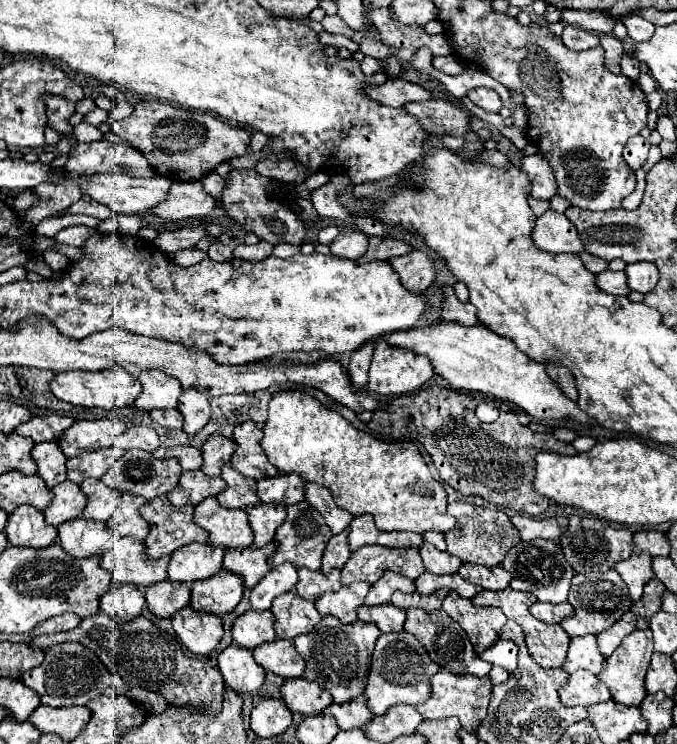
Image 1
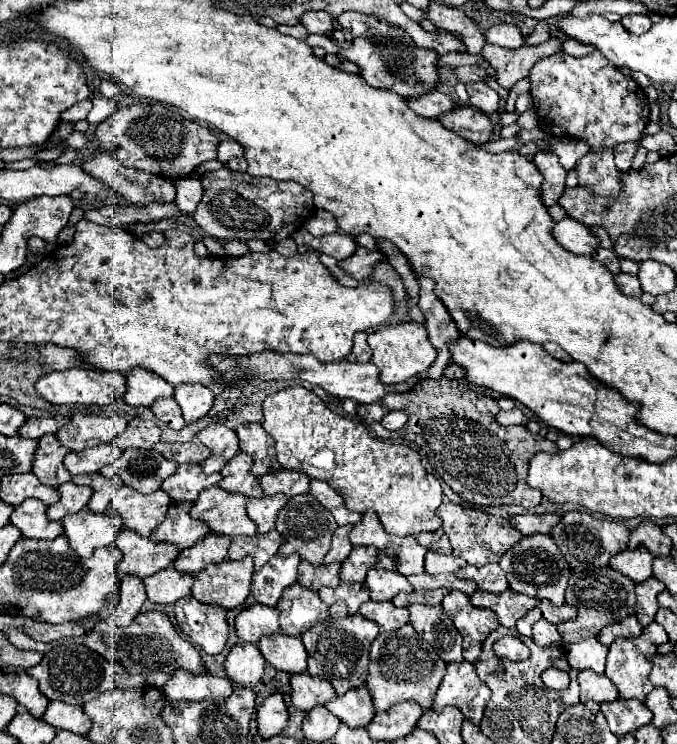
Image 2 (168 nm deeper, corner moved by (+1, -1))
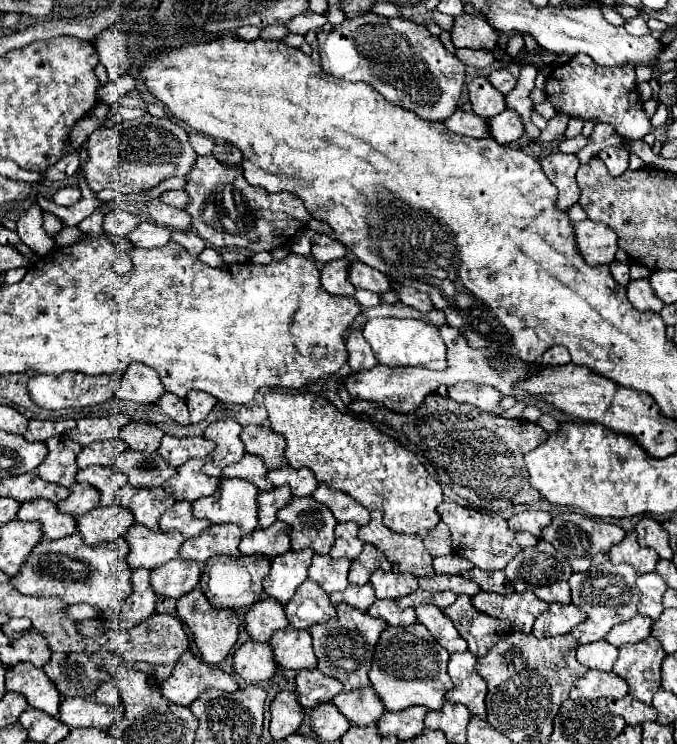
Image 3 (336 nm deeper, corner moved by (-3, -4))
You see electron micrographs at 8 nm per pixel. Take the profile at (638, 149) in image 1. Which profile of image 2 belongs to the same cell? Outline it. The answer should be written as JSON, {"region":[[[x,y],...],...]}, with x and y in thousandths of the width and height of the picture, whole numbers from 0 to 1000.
{"region":[[[925,191],[925,194],[910,196],[907,218],[910,218],[910,226],[916,231],[928,231],[931,228],[931,220],[934,220],[934,212],[939,207],[939,199],[942,199],[942,191]]]}

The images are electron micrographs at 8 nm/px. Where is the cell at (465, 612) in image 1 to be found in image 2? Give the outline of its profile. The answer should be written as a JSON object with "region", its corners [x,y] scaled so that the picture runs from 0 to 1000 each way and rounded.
{"region":[[[665,796],[653,806],[656,823],[668,831],[671,841],[682,852],[685,863],[685,887],[703,890],[709,876],[712,876],[712,863],[739,841],[736,831],[727,820],[721,817],[703,817],[691,809],[691,801],[685,796]]]}

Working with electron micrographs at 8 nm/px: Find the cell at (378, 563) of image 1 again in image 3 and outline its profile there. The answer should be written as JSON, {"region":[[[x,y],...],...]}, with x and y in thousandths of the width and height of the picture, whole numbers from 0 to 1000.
{"region":[[[538,733],[532,749],[523,751],[520,759],[517,759],[514,781],[517,781],[520,786],[538,786],[538,784],[544,784],[547,773],[549,773],[555,765],[576,767],[579,759],[570,754],[570,749],[567,749],[555,735]]]}

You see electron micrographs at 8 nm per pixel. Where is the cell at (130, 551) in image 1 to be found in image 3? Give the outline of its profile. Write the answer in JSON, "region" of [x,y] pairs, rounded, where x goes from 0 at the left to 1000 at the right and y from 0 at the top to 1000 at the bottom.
{"region":[[[195,706],[186,716],[186,727],[192,733],[189,759],[192,765],[230,765],[263,746],[263,738],[272,730],[266,716],[242,716],[233,711],[213,711],[210,706]]]}

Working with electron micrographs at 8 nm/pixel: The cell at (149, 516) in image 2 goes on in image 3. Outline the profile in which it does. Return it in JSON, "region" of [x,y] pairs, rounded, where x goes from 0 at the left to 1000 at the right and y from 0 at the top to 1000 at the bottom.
{"region":[[[183,652],[171,660],[174,679],[183,679],[195,687],[198,700],[219,711],[233,711],[233,695],[251,684],[260,673],[251,663],[236,657],[201,657],[195,652]]]}

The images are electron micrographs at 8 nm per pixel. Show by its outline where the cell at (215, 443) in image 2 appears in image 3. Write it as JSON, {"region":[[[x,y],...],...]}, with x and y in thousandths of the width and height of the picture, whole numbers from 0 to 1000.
{"region":[[[319,566],[304,574],[301,587],[319,595],[316,606],[301,617],[301,633],[307,638],[328,641],[334,625],[346,625],[360,614],[360,595],[355,593],[357,574],[349,566]]]}

